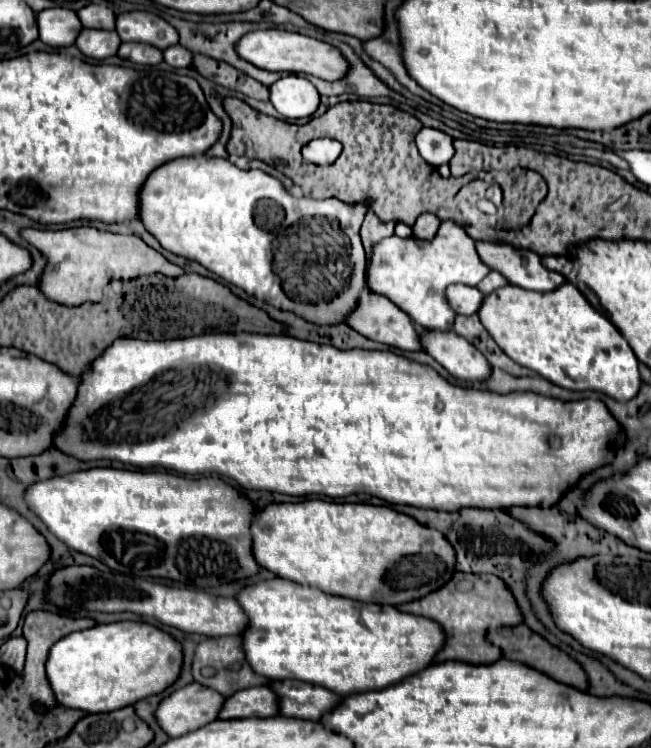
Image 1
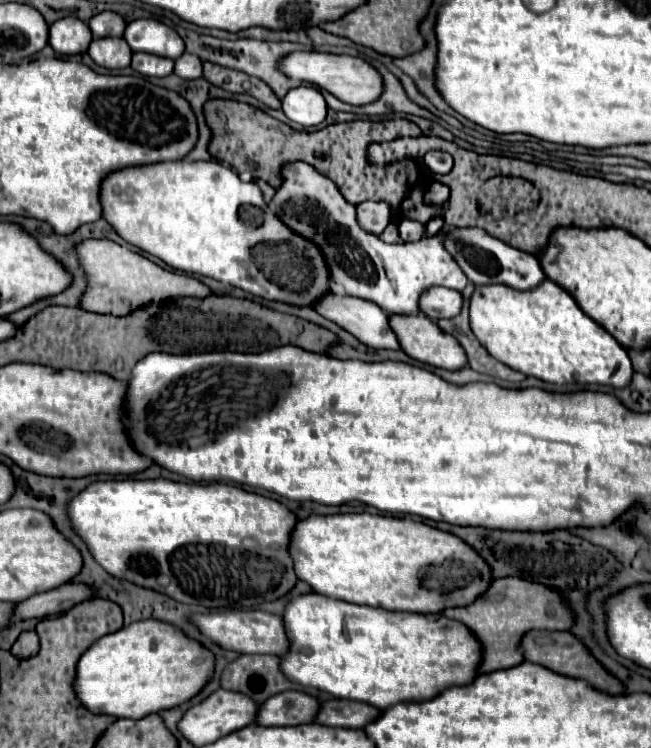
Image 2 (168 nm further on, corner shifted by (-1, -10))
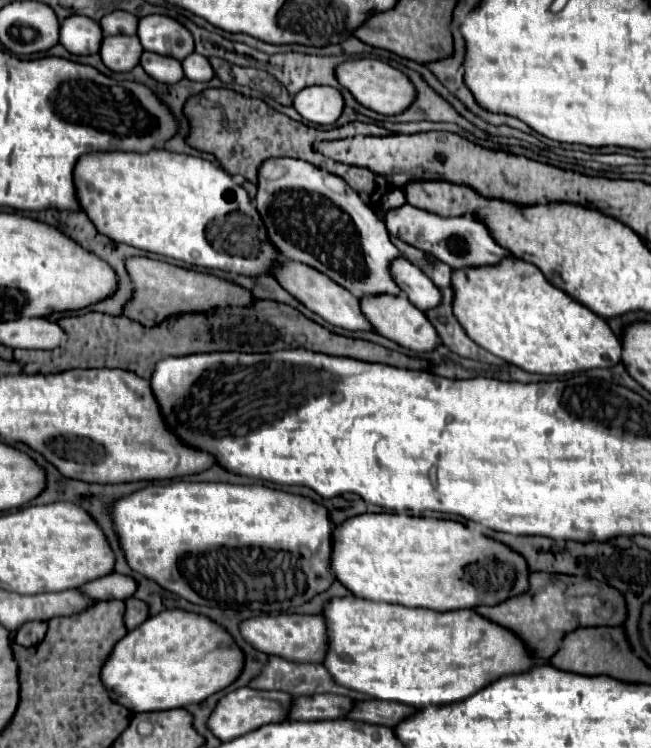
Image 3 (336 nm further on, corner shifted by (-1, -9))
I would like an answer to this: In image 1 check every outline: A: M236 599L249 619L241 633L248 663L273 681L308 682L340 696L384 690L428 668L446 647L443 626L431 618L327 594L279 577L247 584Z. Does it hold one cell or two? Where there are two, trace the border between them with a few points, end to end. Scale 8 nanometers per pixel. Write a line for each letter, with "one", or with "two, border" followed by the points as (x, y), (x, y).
A: one

